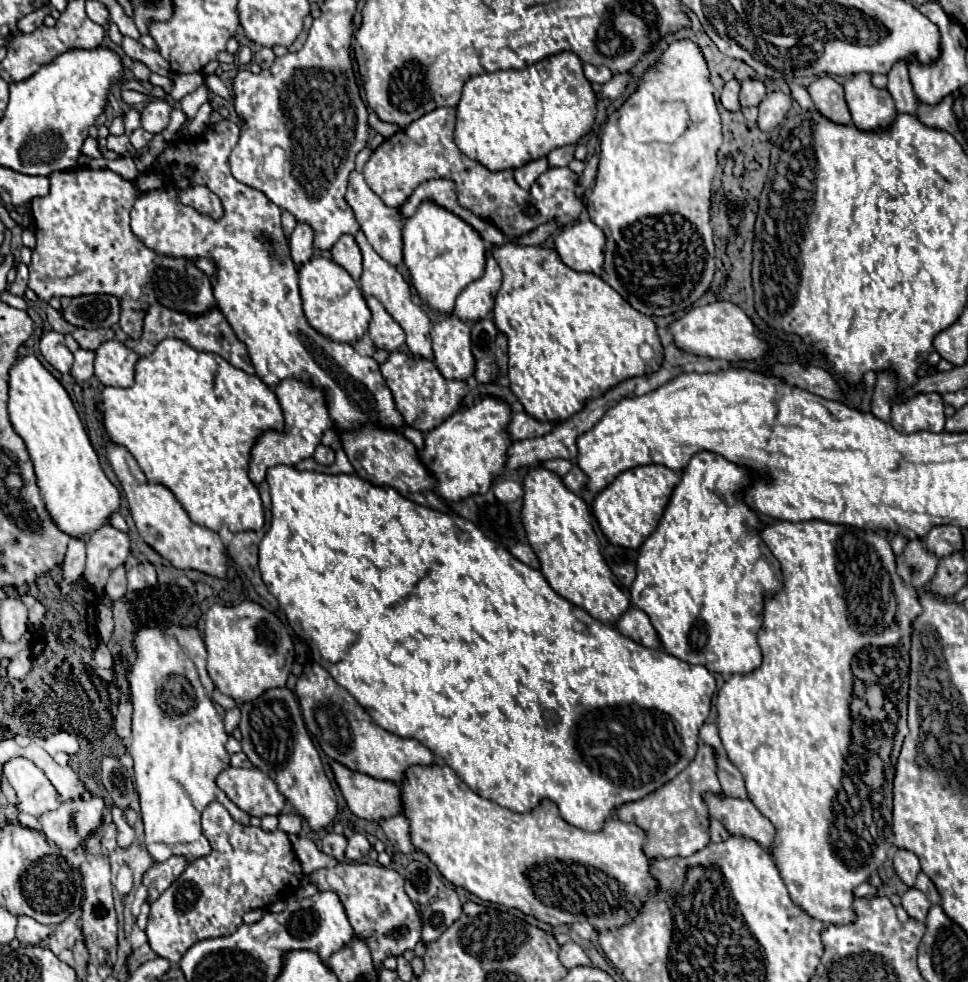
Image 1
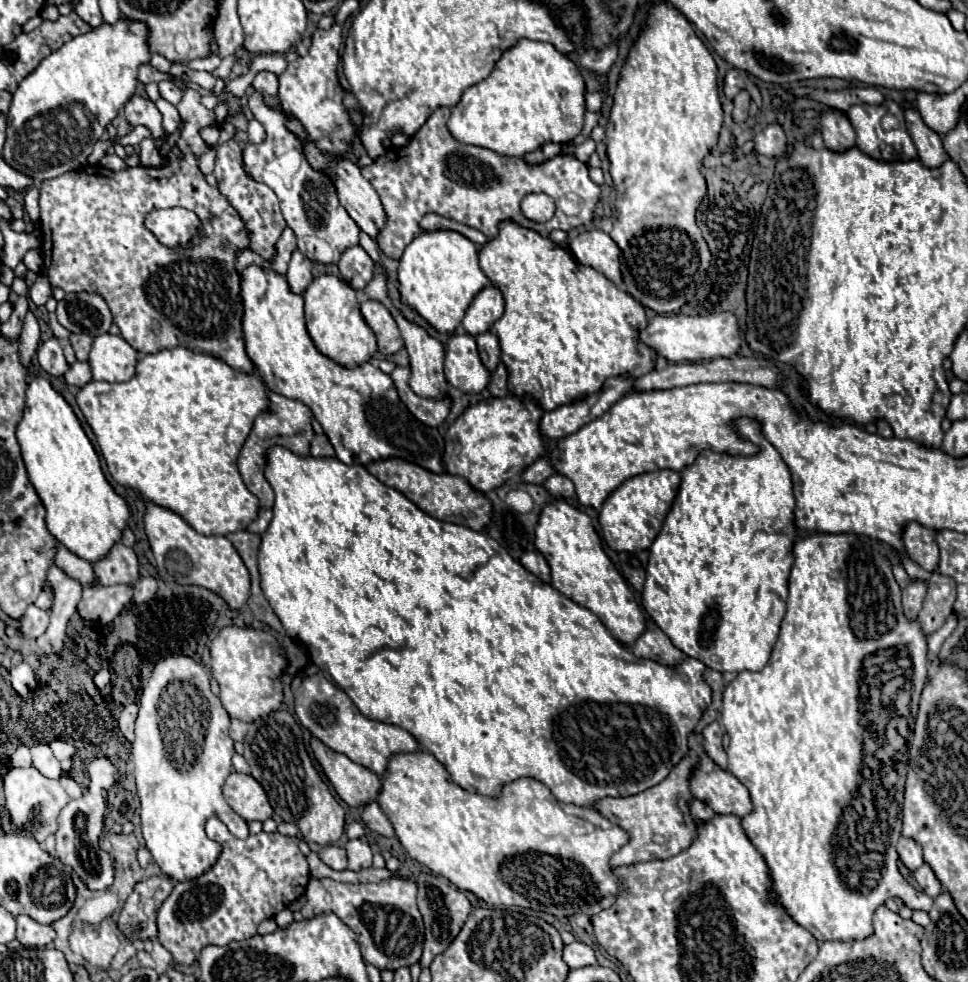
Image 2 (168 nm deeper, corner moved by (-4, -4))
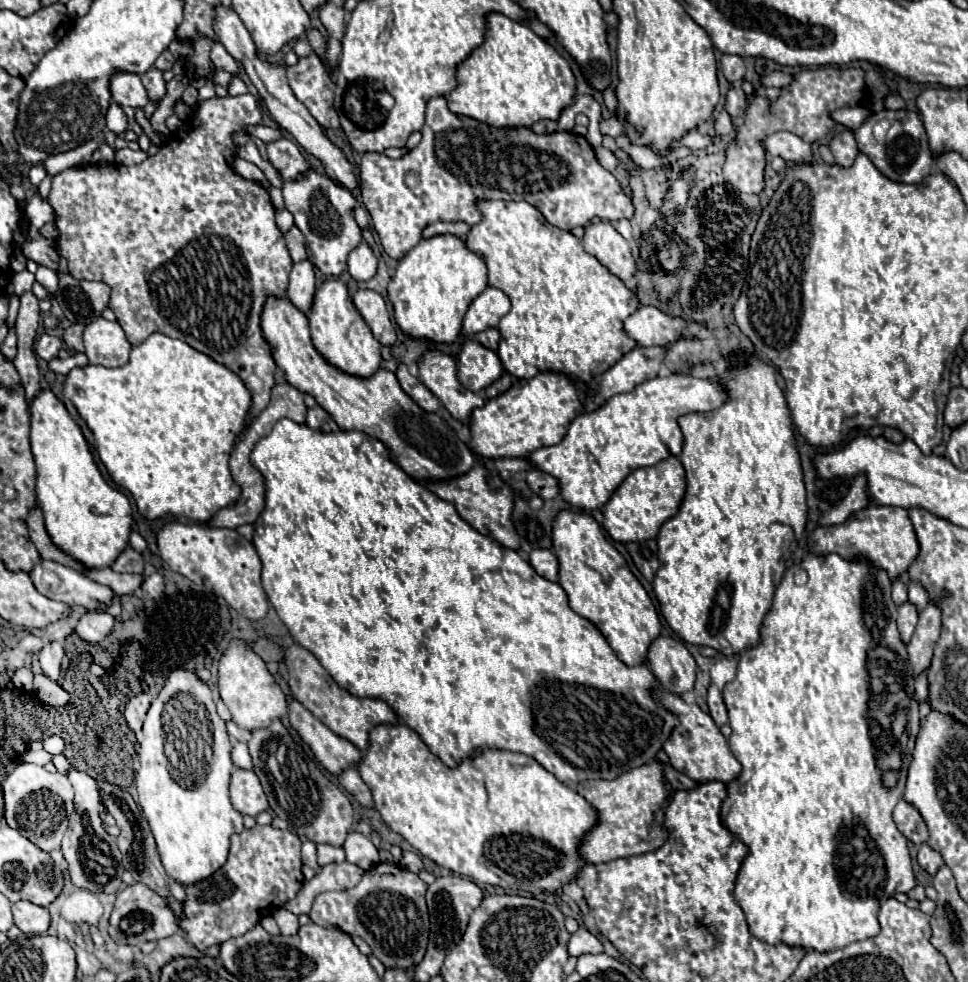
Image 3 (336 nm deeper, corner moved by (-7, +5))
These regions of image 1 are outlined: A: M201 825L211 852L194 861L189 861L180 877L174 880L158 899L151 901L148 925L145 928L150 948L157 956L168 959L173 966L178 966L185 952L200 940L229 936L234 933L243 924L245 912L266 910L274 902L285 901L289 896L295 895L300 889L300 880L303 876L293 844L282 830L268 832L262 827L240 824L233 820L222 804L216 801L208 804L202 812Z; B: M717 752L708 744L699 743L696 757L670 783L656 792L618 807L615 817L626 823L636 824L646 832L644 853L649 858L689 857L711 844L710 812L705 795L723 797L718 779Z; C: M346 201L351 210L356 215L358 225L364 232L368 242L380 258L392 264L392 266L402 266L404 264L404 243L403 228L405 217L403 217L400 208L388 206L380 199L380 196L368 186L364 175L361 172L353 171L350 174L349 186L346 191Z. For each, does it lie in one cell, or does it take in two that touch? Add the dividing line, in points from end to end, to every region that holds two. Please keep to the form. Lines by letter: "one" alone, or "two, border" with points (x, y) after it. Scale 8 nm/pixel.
A: one
B: one
C: one

